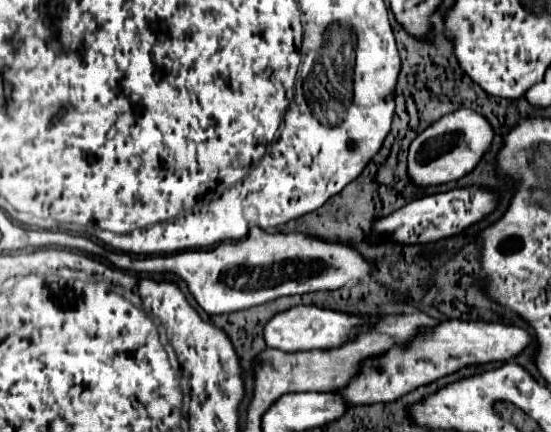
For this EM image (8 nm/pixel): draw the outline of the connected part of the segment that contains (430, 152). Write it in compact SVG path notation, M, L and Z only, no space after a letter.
M458 109L450 115L444 115L440 121L426 127L408 149L408 179L416 187L430 187L456 181L470 173L480 161L482 153L490 147L492 141L490 123L472 109Z

